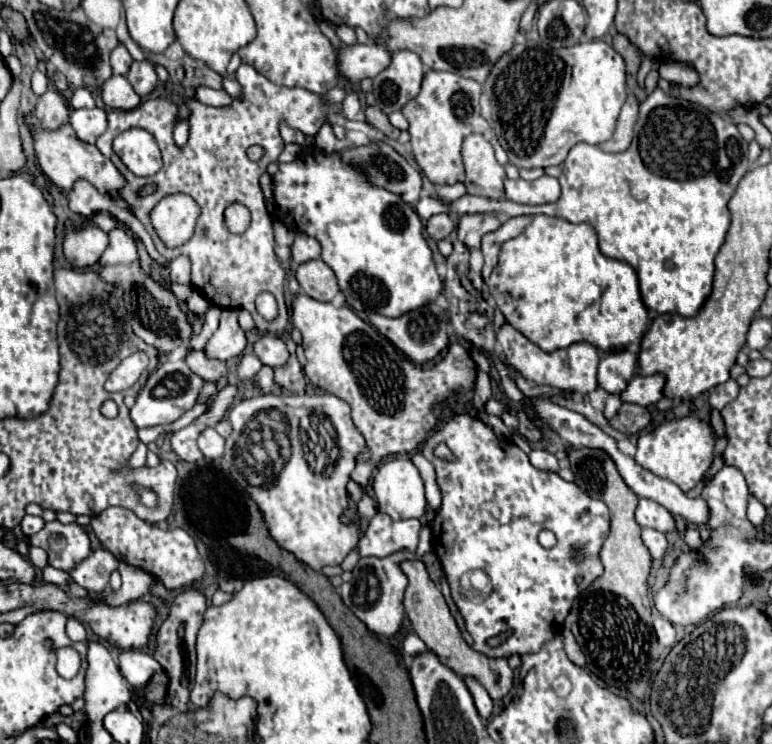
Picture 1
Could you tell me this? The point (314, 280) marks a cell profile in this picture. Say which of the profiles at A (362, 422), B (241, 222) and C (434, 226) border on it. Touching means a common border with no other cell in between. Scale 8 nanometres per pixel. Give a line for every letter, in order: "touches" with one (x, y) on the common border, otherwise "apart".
A: touches (316, 299)
B: apart
C: apart

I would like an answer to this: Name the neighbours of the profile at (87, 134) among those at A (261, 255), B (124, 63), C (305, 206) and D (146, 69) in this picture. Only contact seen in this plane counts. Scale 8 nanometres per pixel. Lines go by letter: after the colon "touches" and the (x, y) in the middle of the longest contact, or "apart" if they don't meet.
A: touches (107, 126)
B: apart
C: apart
D: apart

